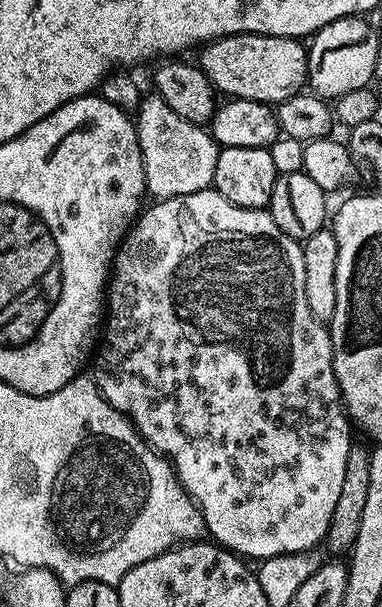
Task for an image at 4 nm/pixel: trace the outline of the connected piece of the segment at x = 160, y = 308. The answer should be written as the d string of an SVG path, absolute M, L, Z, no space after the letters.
M212 187L195 194L157 200L148 208L149 205L134 220L117 249L107 285L107 323L99 344L101 357L91 371L92 379L96 380L97 389L107 403L129 417L145 443L171 461L178 482L201 510L206 533L220 547L255 560L253 562L316 548L331 526L331 514L335 514L335 501L343 486L343 470L347 470L347 454L351 447L351 421L335 378L329 329L311 314L311 306L307 306L301 244L283 234L268 211L256 206L235 206Z

